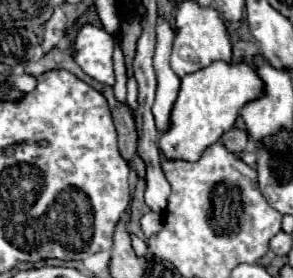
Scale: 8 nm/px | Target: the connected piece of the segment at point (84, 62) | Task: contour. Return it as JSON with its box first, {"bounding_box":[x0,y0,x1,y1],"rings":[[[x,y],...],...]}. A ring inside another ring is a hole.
{"bounding_box":[75,26,113,86],"rings":[[[83,26],[75,40],[75,62],[91,78],[113,86],[113,38],[97,26]]]}

